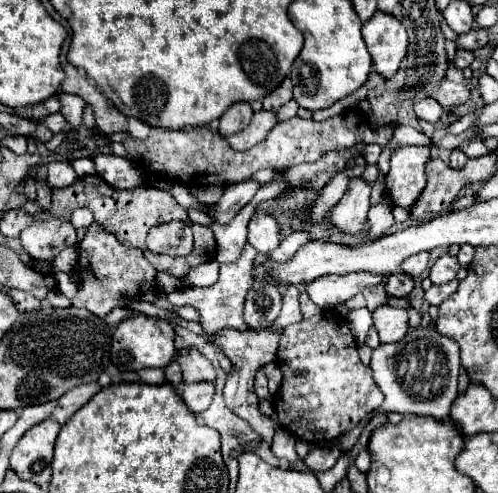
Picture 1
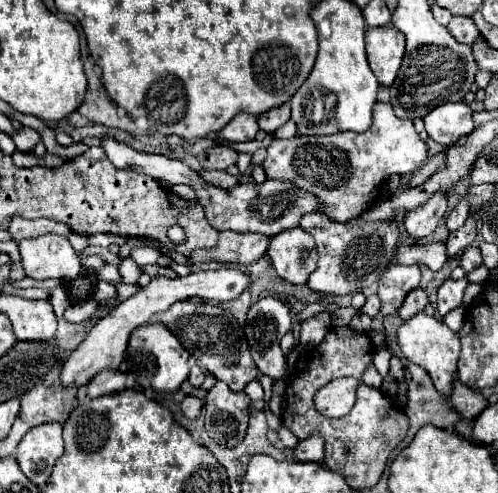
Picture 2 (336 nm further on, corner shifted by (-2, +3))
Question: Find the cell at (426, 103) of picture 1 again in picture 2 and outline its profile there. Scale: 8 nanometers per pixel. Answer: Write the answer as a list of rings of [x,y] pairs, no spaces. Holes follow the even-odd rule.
[[[444,103],[424,117],[424,127],[436,143],[450,147],[458,137],[474,129],[472,109],[466,103]]]

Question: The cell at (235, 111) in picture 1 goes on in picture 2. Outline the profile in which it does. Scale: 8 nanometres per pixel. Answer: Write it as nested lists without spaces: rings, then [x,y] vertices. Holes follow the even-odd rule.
[[[238,113],[224,129],[222,137],[228,143],[240,143],[240,141],[252,141],[258,133],[258,117],[250,113]]]

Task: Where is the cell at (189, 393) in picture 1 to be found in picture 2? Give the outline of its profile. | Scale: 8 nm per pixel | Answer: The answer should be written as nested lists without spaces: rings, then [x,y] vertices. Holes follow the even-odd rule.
[[[184,397],[184,401],[182,401],[182,413],[190,419],[196,419],[202,413],[202,407],[204,407],[204,403],[198,397]]]

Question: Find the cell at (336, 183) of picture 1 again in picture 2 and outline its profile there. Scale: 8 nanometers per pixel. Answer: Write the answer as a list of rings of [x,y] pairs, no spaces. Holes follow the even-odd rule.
[[[294,227],[270,237],[268,257],[282,279],[302,285],[316,269],[318,249],[314,237],[306,229]]]

